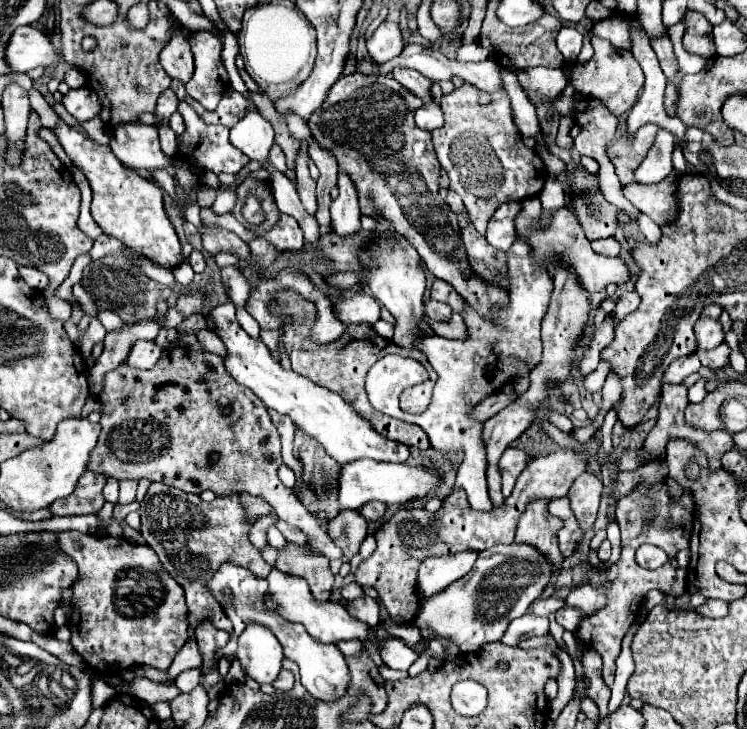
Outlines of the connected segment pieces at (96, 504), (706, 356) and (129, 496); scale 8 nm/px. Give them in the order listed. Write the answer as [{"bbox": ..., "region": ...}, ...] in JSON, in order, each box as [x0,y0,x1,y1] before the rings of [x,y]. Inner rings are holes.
[{"bbox":[51,470,107,516],"region":[[[87,470],[79,478],[71,496],[51,504],[53,514],[55,516],[97,514],[101,510],[101,504],[105,504],[105,498],[101,494],[105,482],[107,478],[101,478],[99,474],[93,474]]]},{"bbox":[697,342,731,368],"region":[[[723,342],[715,350],[697,350],[697,356],[701,360],[701,366],[707,366],[707,368],[725,368],[729,364],[731,348],[729,348],[727,342]]]},{"bbox":[119,480,137,504],"region":[[[123,480],[119,482],[119,504],[129,504],[135,500],[137,482],[135,480]]]}]

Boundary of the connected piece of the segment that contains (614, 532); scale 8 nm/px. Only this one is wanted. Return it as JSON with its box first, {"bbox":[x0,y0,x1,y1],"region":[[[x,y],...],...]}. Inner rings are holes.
{"bbox":[604,522,621,568],"region":[[[613,522],[613,524],[609,524],[609,526],[607,526],[607,538],[609,538],[611,546],[613,546],[613,556],[610,557],[607,563],[604,563],[605,568],[615,564],[619,560],[621,542],[619,542],[619,528],[617,528],[617,522]]]}

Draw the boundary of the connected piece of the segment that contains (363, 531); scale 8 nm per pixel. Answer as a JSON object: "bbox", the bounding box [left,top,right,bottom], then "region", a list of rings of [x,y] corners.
{"bbox":[329,510,367,558],"region":[[[343,510],[333,524],[329,524],[331,540],[345,552],[345,558],[359,554],[359,546],[367,536],[367,520],[359,510]]]}

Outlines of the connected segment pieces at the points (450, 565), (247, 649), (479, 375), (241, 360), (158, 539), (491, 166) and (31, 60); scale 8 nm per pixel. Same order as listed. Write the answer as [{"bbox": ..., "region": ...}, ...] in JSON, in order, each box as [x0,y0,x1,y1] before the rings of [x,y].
[{"bbox":[419,552,477,596],"region":[[[459,552],[449,558],[427,558],[419,566],[419,588],[427,596],[433,596],[447,588],[451,582],[463,578],[475,564],[477,552]]]},{"bbox":[237,624,283,684],"region":[[[247,624],[245,632],[239,636],[237,658],[241,668],[259,684],[271,684],[281,670],[283,648],[269,628]]]},{"bbox":[365,238,553,512],"region":[[[517,238],[513,242],[513,246],[505,252],[507,254],[507,278],[509,278],[509,302],[505,306],[497,306],[497,314],[491,314],[491,316],[481,316],[475,312],[475,308],[471,308],[471,304],[465,302],[465,312],[463,312],[463,322],[467,326],[467,338],[465,340],[449,340],[449,338],[441,338],[441,336],[435,336],[435,334],[427,334],[427,336],[421,336],[415,340],[415,346],[427,354],[429,358],[429,364],[435,368],[435,372],[439,374],[437,382],[435,382],[435,390],[433,390],[431,404],[429,408],[423,412],[423,414],[405,414],[399,407],[399,396],[403,392],[403,386],[415,386],[411,384],[409,380],[409,370],[403,370],[403,368],[393,368],[393,364],[375,364],[369,374],[366,376],[365,389],[367,391],[367,398],[369,402],[379,412],[387,414],[387,416],[393,416],[397,420],[405,420],[409,424],[417,424],[425,430],[425,434],[429,436],[429,442],[431,442],[431,448],[439,448],[439,432],[445,432],[443,436],[443,448],[445,450],[461,450],[465,454],[461,466],[459,466],[459,472],[457,472],[457,480],[453,484],[455,490],[463,490],[467,494],[467,500],[469,500],[469,506],[473,510],[481,510],[481,512],[491,512],[493,510],[493,504],[491,504],[491,498],[487,494],[487,478],[485,478],[485,472],[487,472],[487,456],[485,456],[485,444],[483,444],[483,422],[471,418],[471,410],[481,402],[485,400],[487,396],[499,392],[505,384],[509,384],[515,374],[517,374],[517,364],[515,362],[523,362],[529,370],[541,360],[541,336],[539,336],[539,330],[541,330],[541,320],[543,316],[547,314],[547,308],[549,308],[549,300],[551,300],[551,292],[553,292],[553,278],[549,276],[549,272],[541,270],[541,264],[535,262],[535,258],[531,256],[531,248],[525,244],[523,238]]]},{"bbox":[213,300,409,464],"region":[[[227,300],[225,304],[217,306],[213,312],[213,324],[217,324],[217,336],[223,340],[223,344],[229,350],[229,356],[225,358],[227,372],[245,388],[249,388],[253,394],[257,394],[267,408],[277,410],[279,414],[289,416],[307,436],[321,442],[325,452],[333,456],[341,464],[349,464],[361,458],[371,460],[385,460],[385,462],[405,462],[409,458],[409,448],[405,444],[399,444],[395,440],[389,440],[375,432],[375,428],[361,418],[349,402],[345,402],[339,394],[321,388],[313,384],[311,380],[305,380],[303,376],[297,376],[293,370],[283,370],[279,362],[273,360],[269,348],[261,342],[251,338],[237,322],[235,318],[235,304],[233,300]]]},{"bbox":[139,482,271,638],"region":[[[153,482],[141,502],[139,514],[141,534],[145,542],[157,552],[161,564],[165,564],[165,570],[185,590],[185,600],[189,608],[189,636],[195,638],[197,628],[203,622],[211,622],[215,628],[231,634],[233,628],[223,608],[213,600],[213,596],[209,596],[209,592],[205,592],[205,580],[213,574],[213,568],[217,568],[221,560],[229,560],[237,566],[249,568],[261,578],[265,578],[271,570],[261,552],[255,550],[247,538],[249,522],[239,496],[217,496],[213,502],[203,502],[197,494],[187,494],[179,488]]]},{"bbox":[433,82,549,236],"region":[[[465,82],[461,88],[445,94],[439,104],[445,114],[445,124],[433,130],[435,154],[451,178],[451,190],[461,196],[471,224],[485,236],[487,222],[503,202],[525,200],[541,192],[549,176],[547,168],[539,154],[523,144],[505,90],[491,94],[489,104],[481,104],[479,88]]]},{"bbox":[7,26,61,72],"region":[[[21,26],[11,36],[7,60],[15,60],[15,72],[29,72],[37,66],[57,66],[61,62],[61,54],[43,28]]]}]

